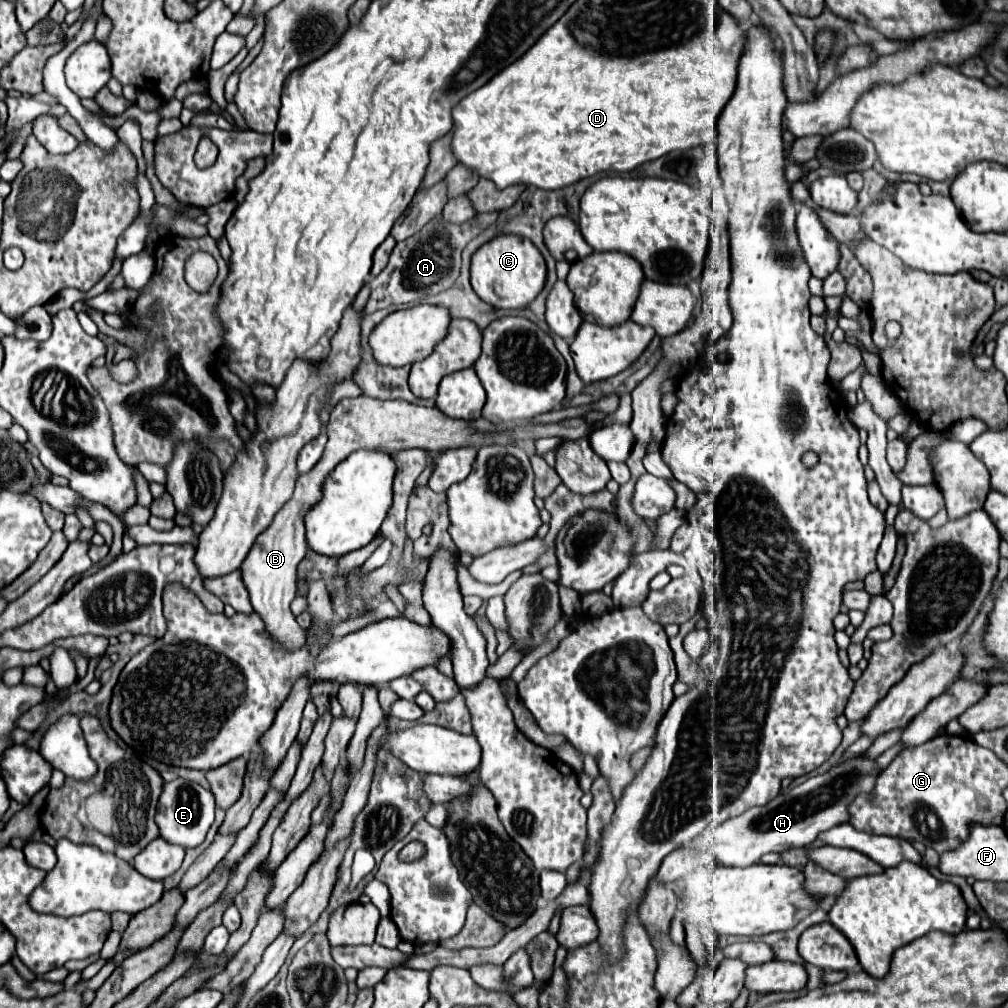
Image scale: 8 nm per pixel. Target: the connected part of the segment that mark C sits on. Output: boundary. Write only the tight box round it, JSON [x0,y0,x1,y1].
[470,235,546,309]

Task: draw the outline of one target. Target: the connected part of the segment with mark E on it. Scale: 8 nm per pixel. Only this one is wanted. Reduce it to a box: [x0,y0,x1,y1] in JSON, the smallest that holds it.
[156,777,216,849]

